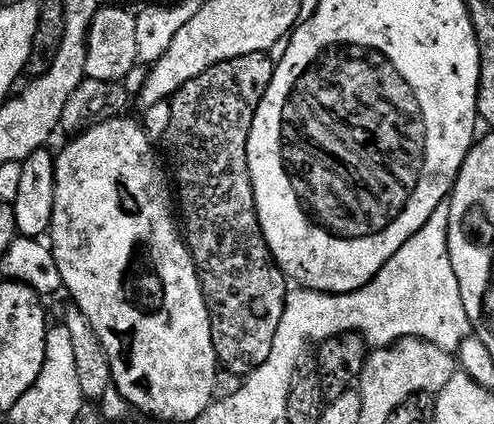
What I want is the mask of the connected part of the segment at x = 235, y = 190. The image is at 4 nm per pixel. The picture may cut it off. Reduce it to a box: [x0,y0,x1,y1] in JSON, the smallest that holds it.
[162,52,290,378]

